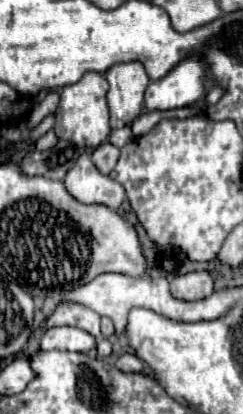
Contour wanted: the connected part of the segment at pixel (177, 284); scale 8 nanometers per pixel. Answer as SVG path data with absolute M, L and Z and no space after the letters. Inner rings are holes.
M192 271L186 275L178 275L170 283L170 287L172 287L172 295L176 295L176 299L196 301L196 299L204 299L204 297L212 295L214 281L208 271Z

